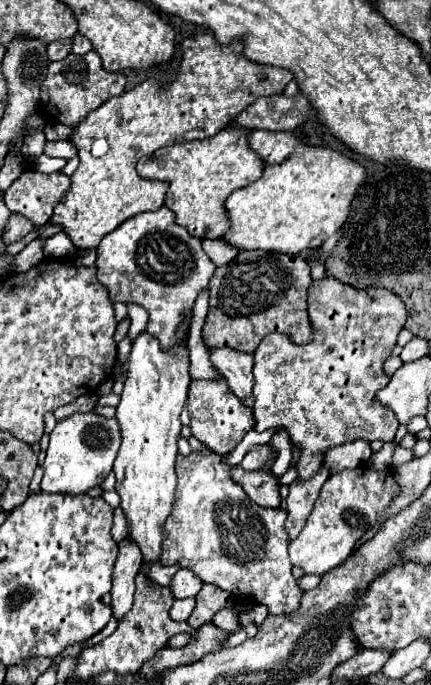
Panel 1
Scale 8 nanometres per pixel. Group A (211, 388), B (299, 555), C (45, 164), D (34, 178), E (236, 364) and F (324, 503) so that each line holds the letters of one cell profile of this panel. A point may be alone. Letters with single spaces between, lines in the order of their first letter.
A
B F
C
D
E

